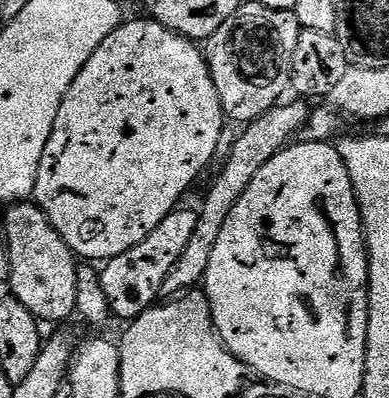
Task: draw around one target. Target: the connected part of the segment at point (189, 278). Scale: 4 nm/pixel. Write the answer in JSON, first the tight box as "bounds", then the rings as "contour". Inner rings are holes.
{"bounds":[162,99,309,299],"contour":[[[304,99],[295,100],[285,100],[270,111],[266,111],[266,115],[247,122],[241,128],[244,130],[239,130],[228,159],[219,166],[220,174],[213,179],[212,186],[209,187],[208,194],[204,197],[204,202],[198,205],[196,215],[198,227],[194,227],[194,235],[190,238],[189,246],[186,247],[186,251],[182,251],[182,259],[178,259],[178,263],[174,263],[170,275],[166,275],[166,283],[162,290],[165,298],[175,299],[185,291],[195,290],[203,282],[206,271],[210,267],[210,254],[218,243],[218,234],[226,224],[230,211],[234,211],[234,206],[238,204],[238,199],[242,199],[246,187],[250,187],[254,175],[258,175],[258,171],[262,171],[262,167],[266,167],[266,163],[270,163],[270,159],[274,159],[274,155],[287,149],[293,138],[299,134],[300,128],[308,121],[309,102]]]}

